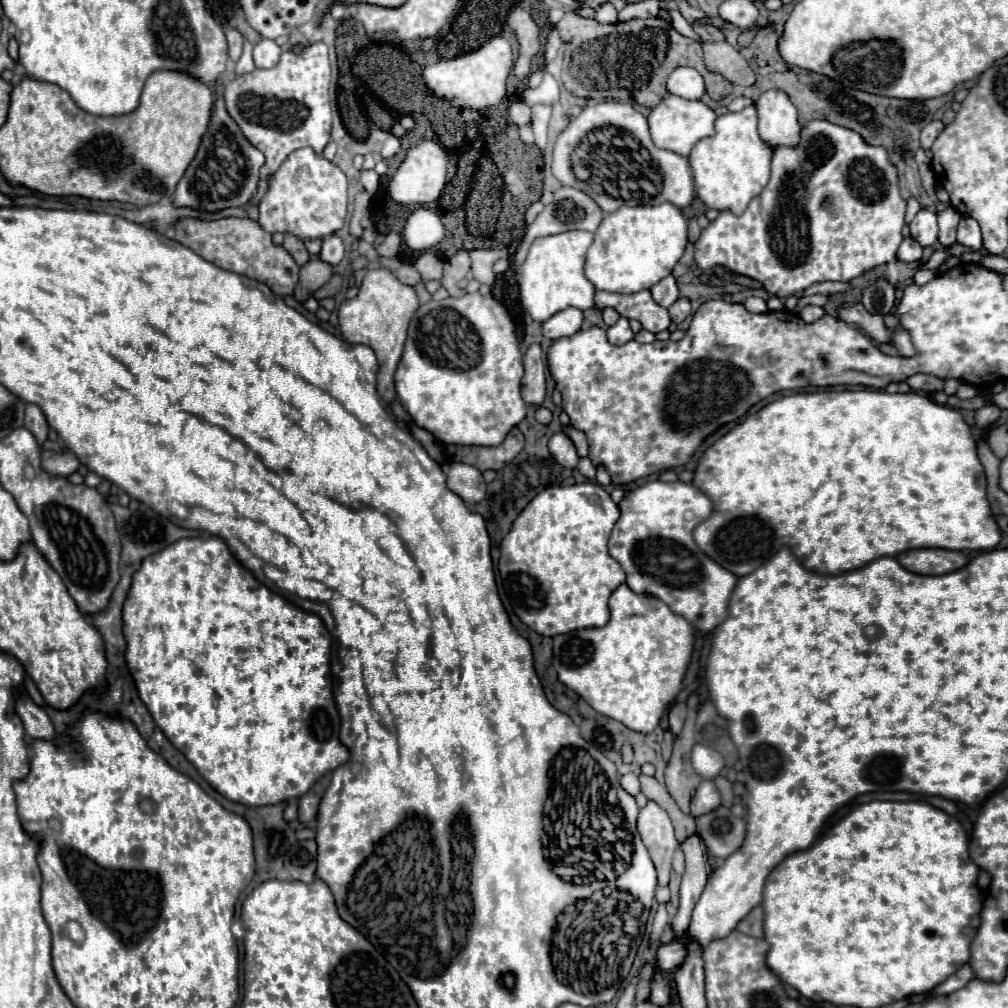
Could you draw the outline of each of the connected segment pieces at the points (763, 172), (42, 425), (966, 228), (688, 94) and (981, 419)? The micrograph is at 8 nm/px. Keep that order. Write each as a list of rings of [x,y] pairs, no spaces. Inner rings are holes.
[[[753,106],[741,112],[727,112],[715,120],[715,136],[699,140],[689,154],[695,190],[699,200],[713,210],[731,210],[743,214],[747,204],[767,186],[773,150],[757,134],[757,110]]]
[[[27,404],[27,410],[25,410],[25,428],[37,438],[39,444],[43,444],[47,440],[49,424],[47,424],[47,418],[45,418],[43,410],[37,404]]]
[[[967,216],[961,218],[959,228],[957,228],[957,242],[963,244],[963,246],[969,246],[973,250],[979,250],[981,230],[979,230],[979,224],[973,218],[967,218]]]
[[[677,68],[667,80],[669,94],[681,96],[685,100],[701,100],[705,94],[705,80],[695,68]]]
[[[985,404],[975,412],[975,420],[979,426],[991,426],[999,420],[999,416],[1001,416],[1001,410],[997,404]]]

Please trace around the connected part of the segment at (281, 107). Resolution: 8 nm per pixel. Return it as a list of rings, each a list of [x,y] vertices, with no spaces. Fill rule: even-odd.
[[[319,42],[311,44],[303,54],[285,50],[275,68],[255,68],[249,74],[237,76],[225,88],[223,98],[229,116],[239,124],[243,136],[265,154],[265,164],[259,170],[261,182],[269,182],[295,148],[309,146],[321,154],[331,140],[329,74],[331,66],[327,46]],[[251,94],[261,98],[251,98]]]

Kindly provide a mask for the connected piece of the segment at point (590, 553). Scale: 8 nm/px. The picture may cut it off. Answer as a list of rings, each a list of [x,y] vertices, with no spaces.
[[[595,482],[573,486],[553,486],[539,492],[515,518],[511,532],[501,542],[499,574],[509,594],[513,612],[523,624],[541,636],[567,634],[581,628],[599,628],[609,622],[607,600],[625,582],[625,572],[607,552],[607,540],[619,520],[617,504],[609,492]]]

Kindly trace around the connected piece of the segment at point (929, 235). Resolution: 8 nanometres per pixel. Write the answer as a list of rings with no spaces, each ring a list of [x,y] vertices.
[[[921,208],[913,222],[909,224],[911,228],[911,238],[917,240],[921,246],[931,246],[937,240],[937,214],[933,210]]]

